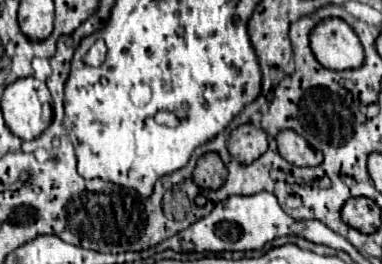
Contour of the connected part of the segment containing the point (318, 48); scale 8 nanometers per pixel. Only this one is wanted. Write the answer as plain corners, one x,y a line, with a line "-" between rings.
336,17
322,19
310,31
310,49
318,63
332,71
356,69
364,61
364,49
352,27

